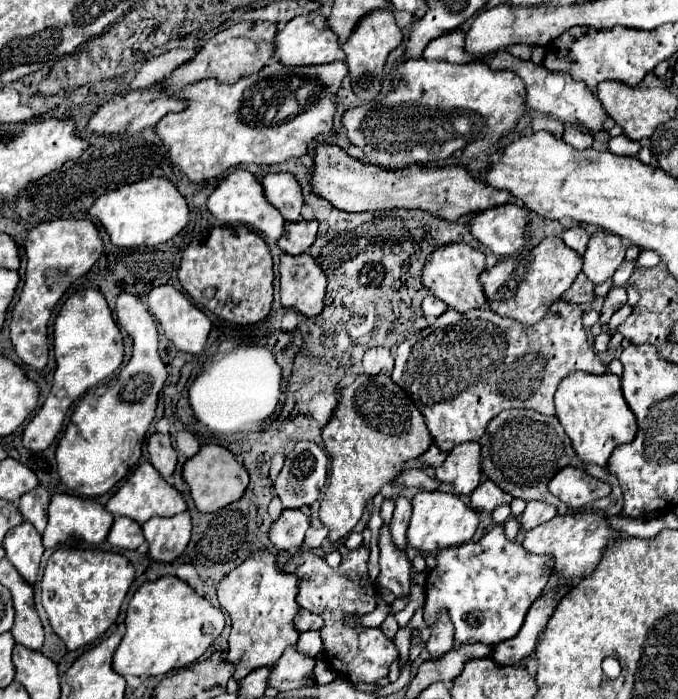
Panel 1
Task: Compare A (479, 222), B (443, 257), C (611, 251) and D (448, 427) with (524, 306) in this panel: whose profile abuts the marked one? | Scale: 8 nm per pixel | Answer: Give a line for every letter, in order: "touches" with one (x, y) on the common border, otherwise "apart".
A: touches (513, 254)
B: touches (482, 287)
C: touches (582, 263)
D: touches (519, 320)

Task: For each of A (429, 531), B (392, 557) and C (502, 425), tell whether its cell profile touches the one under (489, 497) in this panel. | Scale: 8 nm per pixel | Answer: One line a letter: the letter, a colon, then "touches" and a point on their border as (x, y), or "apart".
A: touches (472, 506)
B: apart
C: touches (499, 486)

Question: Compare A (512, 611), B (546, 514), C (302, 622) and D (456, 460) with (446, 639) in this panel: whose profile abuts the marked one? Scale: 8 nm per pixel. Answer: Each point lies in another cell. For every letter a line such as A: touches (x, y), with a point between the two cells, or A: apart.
A: touches (450, 620)
B: apart
C: apart
D: apart

